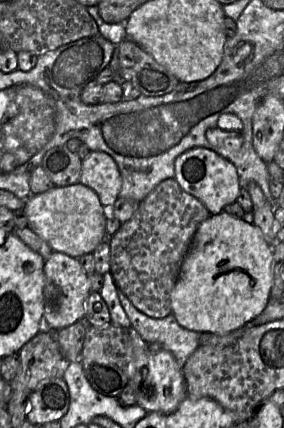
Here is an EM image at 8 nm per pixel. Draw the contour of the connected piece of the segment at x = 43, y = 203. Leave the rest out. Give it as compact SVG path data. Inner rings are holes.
M76 183L64 187L53 187L46 192L31 195L24 210L28 228L43 239L55 252L79 258L92 253L106 240L105 209L97 194L89 187Z

